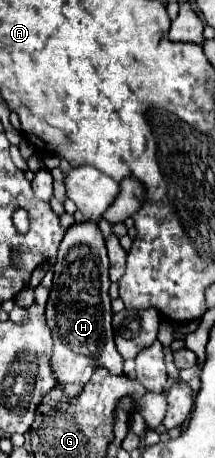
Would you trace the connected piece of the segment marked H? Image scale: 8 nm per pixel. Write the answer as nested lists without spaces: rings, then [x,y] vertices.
[[[82,221],[68,227],[58,247],[58,255],[54,259],[52,271],[54,271],[54,285],[46,305],[46,321],[54,337],[54,357],[50,365],[54,369],[58,385],[64,387],[68,395],[76,395],[88,383],[96,367],[106,367],[110,373],[120,375],[124,365],[122,355],[118,355],[114,347],[114,335],[112,335],[112,309],[110,309],[110,295],[108,295],[110,279],[108,279],[108,257],[106,257],[104,237],[94,221]]]

